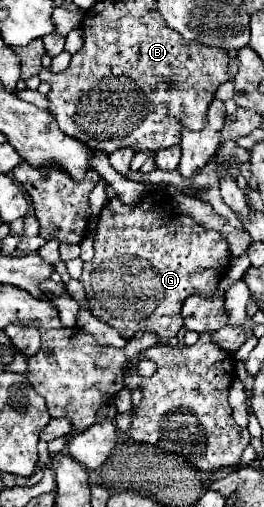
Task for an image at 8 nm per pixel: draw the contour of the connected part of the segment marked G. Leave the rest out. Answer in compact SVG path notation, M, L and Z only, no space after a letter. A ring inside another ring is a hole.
M155 191L135 205L123 205L117 197L111 199L101 215L95 237L95 257L83 265L81 283L85 287L87 303L91 313L121 331L123 339L133 339L139 333L157 335L157 343L165 345L183 327L181 305L193 293L211 295L219 279L229 271L229 245L221 233L203 229L191 217L177 215L171 211L171 195Z

